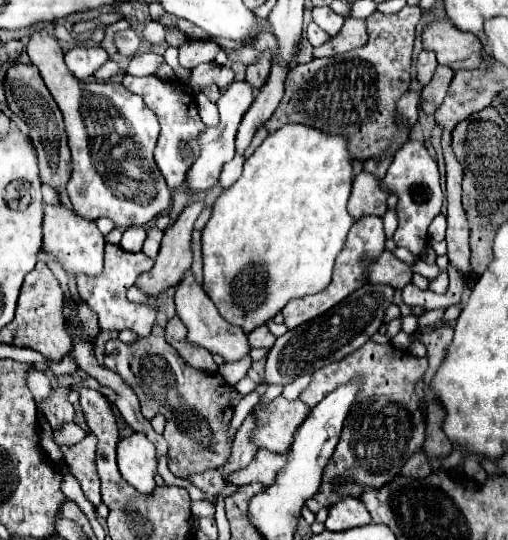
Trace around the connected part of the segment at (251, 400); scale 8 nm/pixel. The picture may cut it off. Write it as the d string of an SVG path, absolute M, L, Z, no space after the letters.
M257 393L245 395L234 409L233 418L229 428L229 441L233 441L237 429L241 426L246 416L252 411L252 408L259 402L260 396Z

